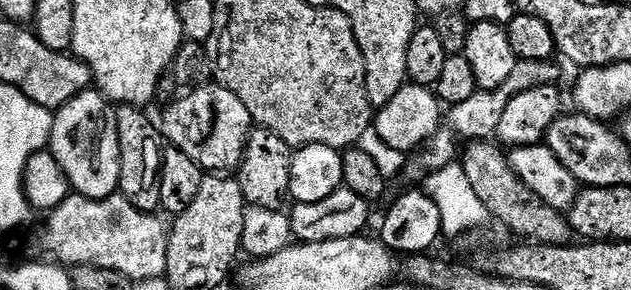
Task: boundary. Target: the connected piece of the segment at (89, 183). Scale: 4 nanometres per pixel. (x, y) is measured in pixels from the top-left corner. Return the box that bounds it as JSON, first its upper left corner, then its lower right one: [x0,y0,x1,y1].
[48,92,121,200]

